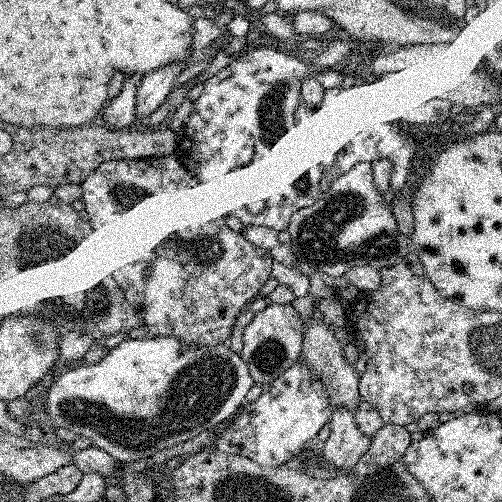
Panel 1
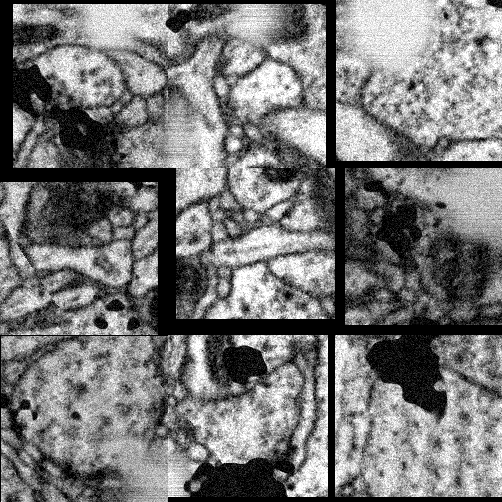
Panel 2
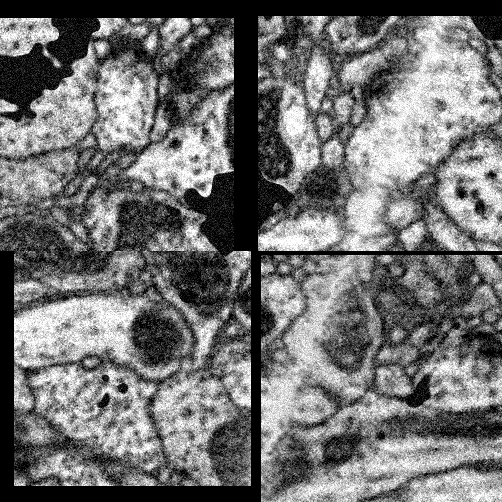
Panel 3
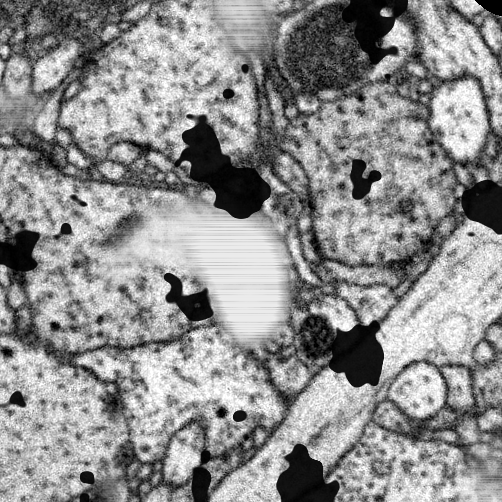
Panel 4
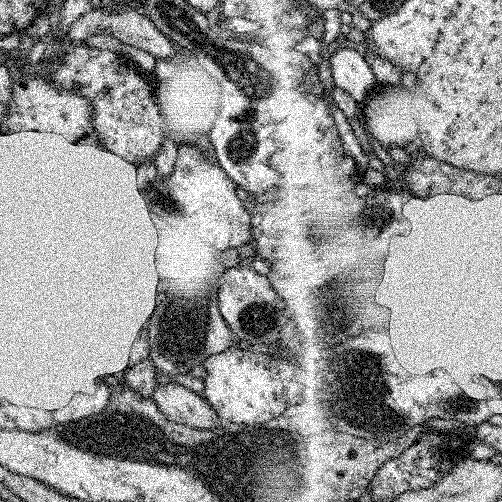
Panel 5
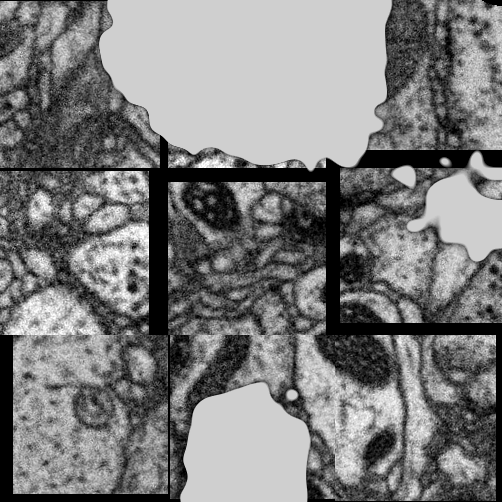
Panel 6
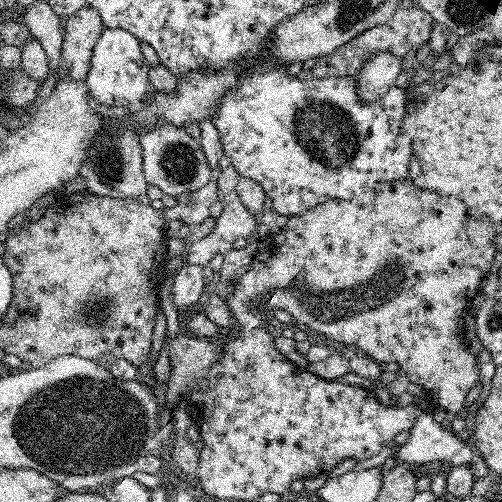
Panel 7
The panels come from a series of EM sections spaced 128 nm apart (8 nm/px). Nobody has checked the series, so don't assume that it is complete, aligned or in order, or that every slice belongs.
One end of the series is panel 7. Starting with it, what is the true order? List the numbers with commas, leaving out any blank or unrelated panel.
7, 4, 2, 3, 5, 1, 6

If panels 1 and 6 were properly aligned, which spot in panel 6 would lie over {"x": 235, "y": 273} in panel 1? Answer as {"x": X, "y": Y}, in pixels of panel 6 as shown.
{"x": 252, "y": 324}

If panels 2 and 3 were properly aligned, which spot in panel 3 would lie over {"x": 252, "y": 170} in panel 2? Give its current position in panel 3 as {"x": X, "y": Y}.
{"x": 273, "y": 312}

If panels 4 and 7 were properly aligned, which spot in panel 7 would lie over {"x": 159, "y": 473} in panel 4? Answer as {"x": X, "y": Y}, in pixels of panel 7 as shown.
{"x": 387, "y": 88}

